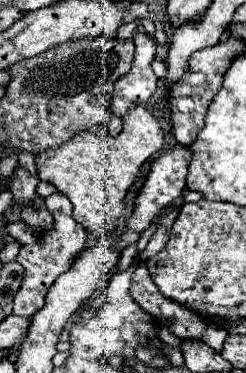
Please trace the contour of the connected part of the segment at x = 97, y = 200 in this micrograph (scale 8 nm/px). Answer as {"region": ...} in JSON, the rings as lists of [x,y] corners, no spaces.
{"region":[[[135,107],[123,121],[123,131],[111,137],[107,131],[83,131],[57,149],[37,155],[37,173],[41,181],[57,187],[73,203],[73,217],[83,229],[95,237],[109,237],[117,231],[119,219],[125,215],[125,195],[137,181],[147,159],[157,155],[165,145],[159,121],[143,107]]]}

